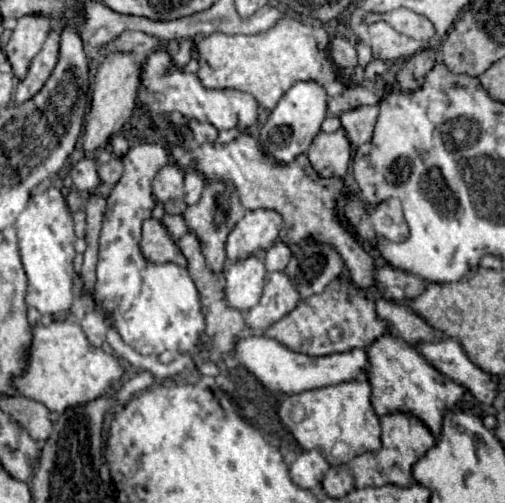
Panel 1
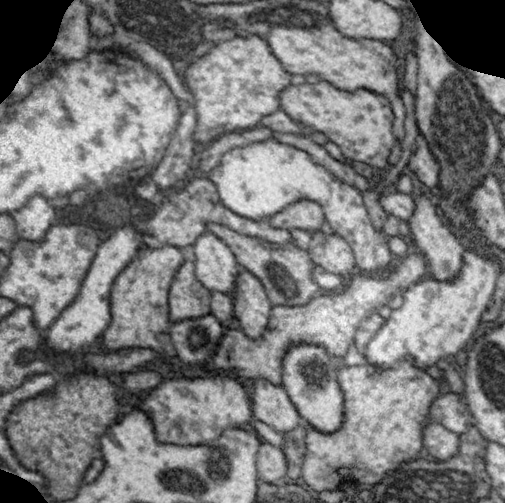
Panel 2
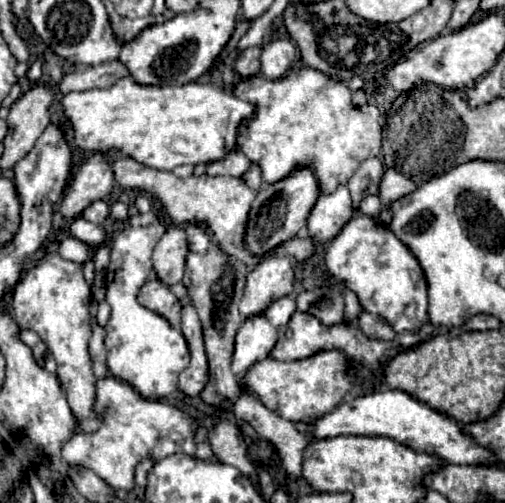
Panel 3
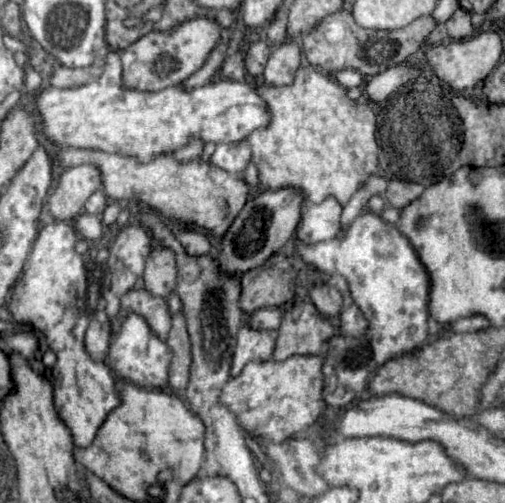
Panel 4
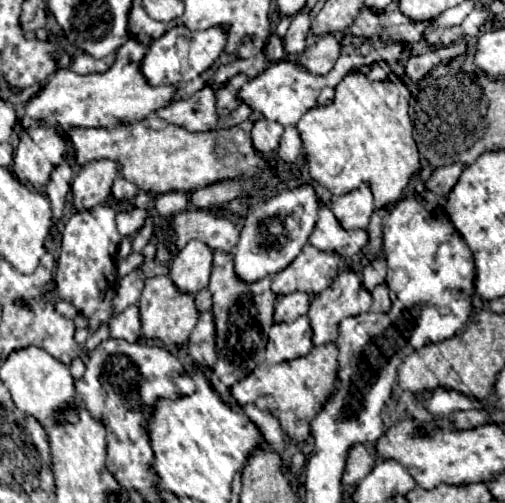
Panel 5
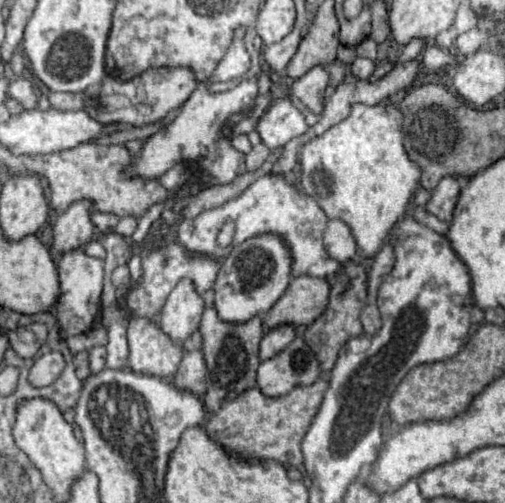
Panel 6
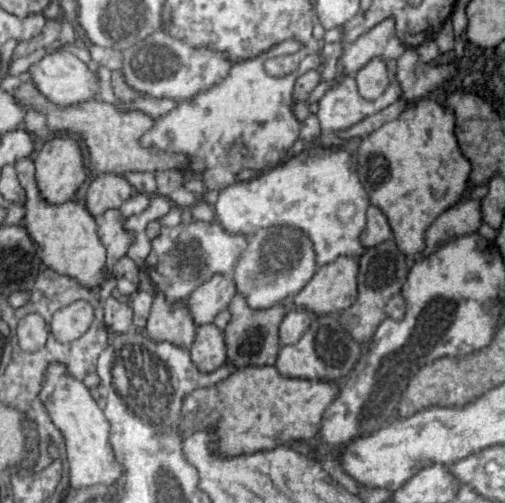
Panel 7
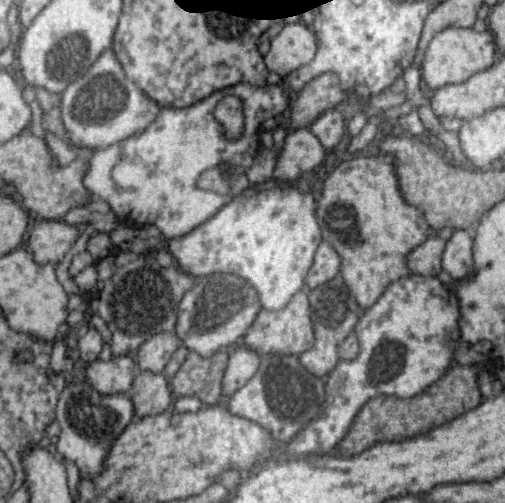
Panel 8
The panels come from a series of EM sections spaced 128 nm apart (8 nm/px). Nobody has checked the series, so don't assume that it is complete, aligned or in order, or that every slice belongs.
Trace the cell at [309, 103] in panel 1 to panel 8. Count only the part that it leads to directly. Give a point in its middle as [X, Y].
[217, 313]

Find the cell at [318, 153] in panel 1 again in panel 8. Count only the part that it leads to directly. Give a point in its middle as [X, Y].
[327, 263]

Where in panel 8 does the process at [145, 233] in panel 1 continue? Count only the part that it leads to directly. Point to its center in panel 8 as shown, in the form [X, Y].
[114, 378]

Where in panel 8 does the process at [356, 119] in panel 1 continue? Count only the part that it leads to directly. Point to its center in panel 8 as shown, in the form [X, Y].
[458, 257]

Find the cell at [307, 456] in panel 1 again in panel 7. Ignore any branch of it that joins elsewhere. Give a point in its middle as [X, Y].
[435, 485]

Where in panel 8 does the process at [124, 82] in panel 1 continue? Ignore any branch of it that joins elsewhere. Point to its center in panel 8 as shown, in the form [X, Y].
[51, 240]

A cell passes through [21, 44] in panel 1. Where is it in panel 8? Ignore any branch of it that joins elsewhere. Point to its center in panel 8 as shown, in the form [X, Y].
[4, 223]

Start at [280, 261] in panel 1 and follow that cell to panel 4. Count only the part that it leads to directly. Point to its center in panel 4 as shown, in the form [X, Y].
[267, 319]

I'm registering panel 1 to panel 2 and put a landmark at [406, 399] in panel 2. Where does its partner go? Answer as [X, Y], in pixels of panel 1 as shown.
[240, 58]

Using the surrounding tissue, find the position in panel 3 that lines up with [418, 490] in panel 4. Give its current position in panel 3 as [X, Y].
[424, 491]

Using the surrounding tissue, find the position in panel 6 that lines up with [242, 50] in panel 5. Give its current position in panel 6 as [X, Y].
[225, 76]

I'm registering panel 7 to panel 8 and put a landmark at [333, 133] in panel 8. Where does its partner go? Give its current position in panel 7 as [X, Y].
[381, 96]

